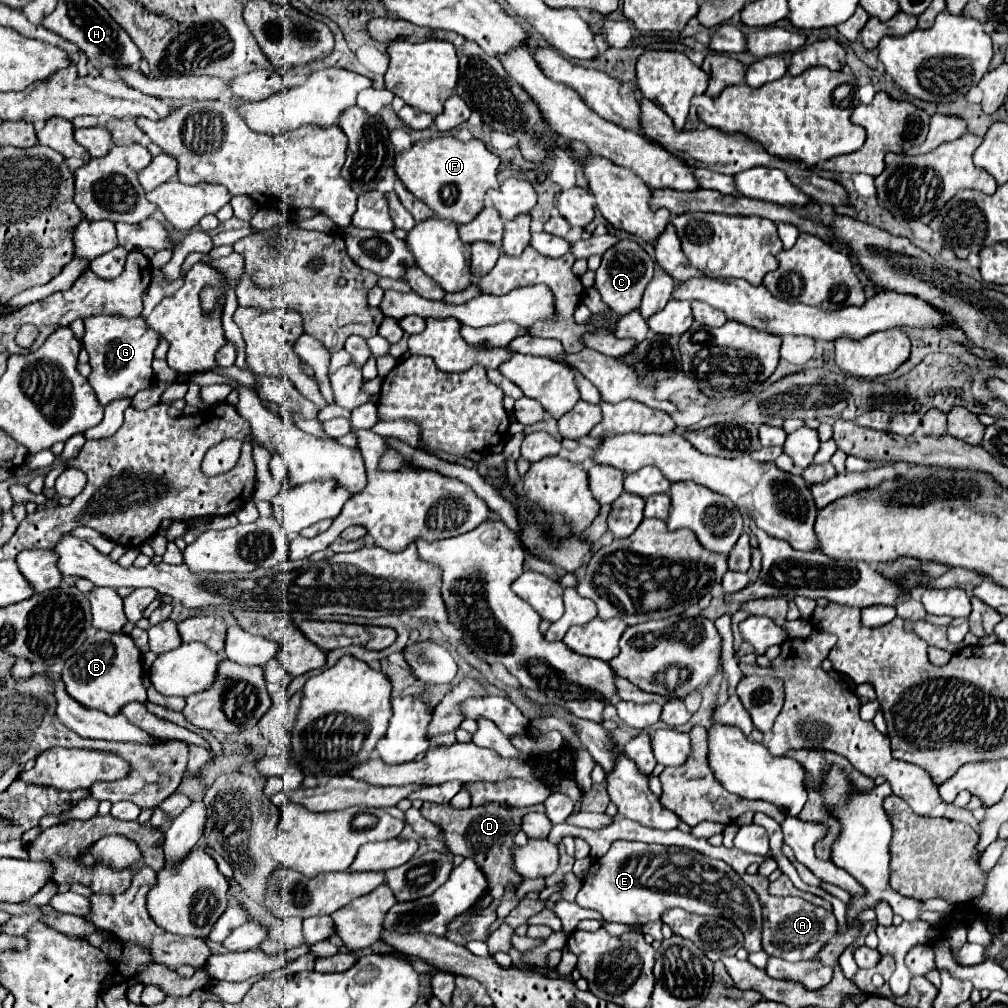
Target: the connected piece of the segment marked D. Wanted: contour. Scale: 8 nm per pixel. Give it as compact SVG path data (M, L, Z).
M424 804L420 808L422 816L434 824L438 824L444 830L444 842L446 848L452 854L462 854L466 858L474 858L480 868L486 872L490 880L490 896L494 900L502 900L506 888L520 886L522 876L514 872L514 860L510 860L510 850L512 850L512 838L514 832L520 830L522 816L528 812L544 812L544 806L532 806L532 808L510 808L506 804L484 804L478 808L466 808L466 810L456 810L450 804Z

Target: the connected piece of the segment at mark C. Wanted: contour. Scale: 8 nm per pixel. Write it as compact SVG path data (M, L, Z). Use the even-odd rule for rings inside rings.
M620 240L602 256L602 264L596 270L594 286L598 288L602 300L610 306L610 310L614 310L618 316L624 316L640 306L646 284L652 280L652 272L654 272L654 262L646 254L646 250L634 240Z

